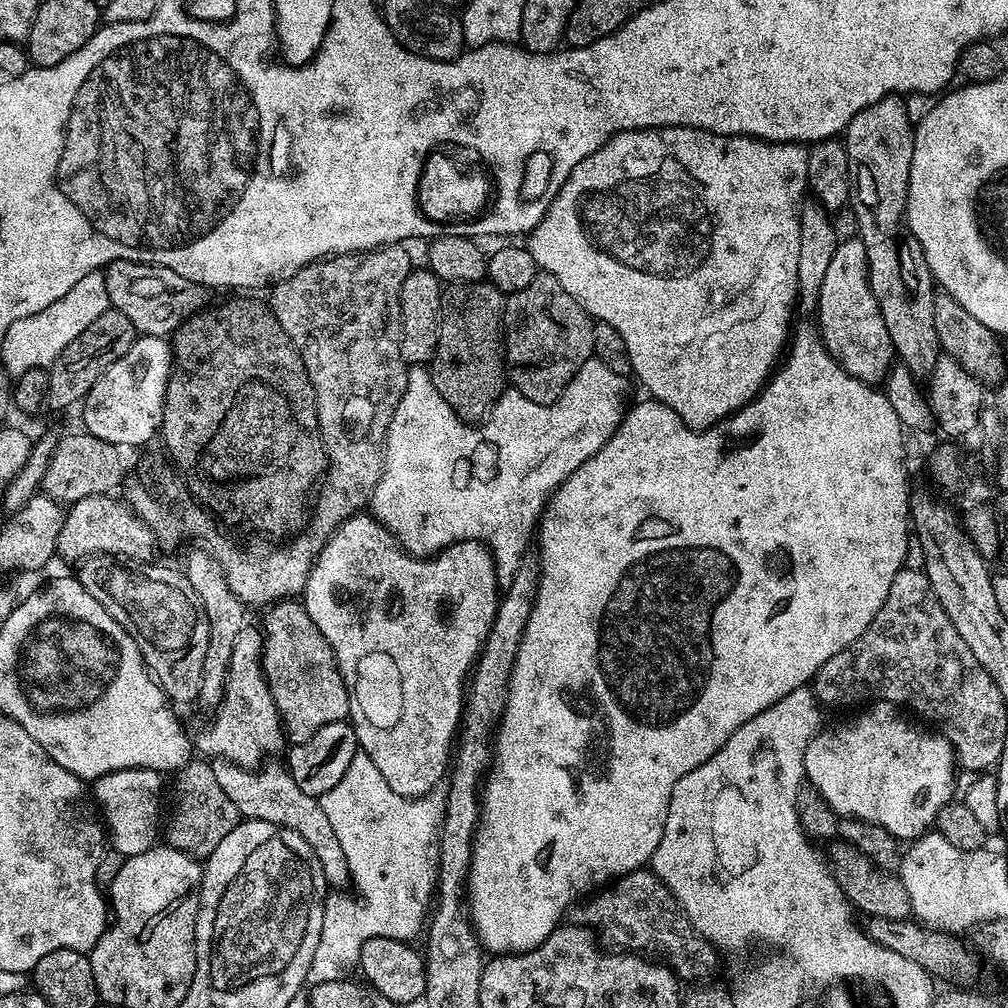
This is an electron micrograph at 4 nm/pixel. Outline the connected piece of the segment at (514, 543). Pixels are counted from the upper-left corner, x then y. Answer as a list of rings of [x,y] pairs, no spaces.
[[[593,358],[587,360],[580,367],[578,374],[574,374],[574,378],[566,386],[564,393],[553,404],[539,404],[530,398],[526,398],[516,388],[509,387],[497,398],[496,403],[492,405],[487,413],[486,419],[473,426],[471,423],[461,420],[460,415],[444,401],[440,389],[434,386],[427,367],[409,367],[408,381],[406,382],[406,390],[402,394],[402,402],[398,402],[398,406],[394,410],[394,418],[384,436],[384,469],[380,475],[378,486],[372,492],[371,515],[375,516],[378,523],[387,528],[388,533],[412,556],[423,556],[425,558],[434,556],[437,552],[449,548],[458,540],[480,541],[492,553],[497,581],[501,585],[508,585],[521,564],[525,563],[527,556],[524,555],[528,552],[528,539],[531,536],[533,539],[538,528],[538,521],[552,493],[560,487],[563,480],[570,478],[570,474],[574,470],[578,470],[578,466],[582,466],[582,462],[586,462],[591,456],[598,454],[598,450],[602,450],[602,446],[606,446],[608,439],[614,435],[623,422],[626,405],[629,403],[628,383],[629,381],[625,377],[614,374],[614,370],[610,370],[610,366],[606,366],[601,360]]]

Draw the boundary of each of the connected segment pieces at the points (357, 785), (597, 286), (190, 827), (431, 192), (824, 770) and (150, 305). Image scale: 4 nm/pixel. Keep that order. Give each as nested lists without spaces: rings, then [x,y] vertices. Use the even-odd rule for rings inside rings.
[[[362,751],[354,754],[350,766],[346,769],[346,774],[342,774],[342,782],[338,782],[338,786],[334,786],[334,790],[330,790],[326,795],[319,797],[322,810],[326,814],[326,818],[330,818],[330,827],[334,830],[334,835],[338,837],[338,846],[342,846],[342,854],[346,858],[346,866],[348,867],[348,879],[351,887],[356,887],[356,892],[360,895],[360,900],[364,904],[355,904],[345,893],[340,890],[333,891],[331,895],[325,899],[324,913],[322,914],[322,934],[318,942],[318,950],[314,950],[314,958],[310,962],[310,970],[308,971],[307,983],[309,985],[321,984],[322,982],[330,982],[331,980],[339,980],[347,977],[351,968],[355,969],[360,962],[360,951],[366,942],[370,942],[370,938],[390,938],[391,940],[403,940],[405,942],[415,941],[415,936],[421,935],[422,929],[426,924],[426,917],[430,912],[430,905],[434,900],[434,889],[436,887],[436,874],[438,871],[438,857],[440,854],[440,845],[438,837],[440,835],[440,827],[444,821],[444,807],[448,801],[448,793],[443,787],[437,786],[432,791],[426,793],[425,796],[403,796],[402,794],[394,794],[394,790],[390,790],[390,786],[386,786],[386,778],[382,778],[382,774],[378,774],[378,766],[374,766],[374,762],[370,762],[370,758]]]
[[[639,128],[638,130],[630,130],[629,132],[618,132],[610,137],[601,148],[594,150],[594,154],[587,156],[582,162],[578,162],[578,166],[574,166],[574,170],[570,174],[570,178],[562,186],[562,190],[554,198],[554,202],[548,207],[548,213],[538,222],[538,226],[533,232],[527,233],[526,247],[530,250],[530,254],[534,254],[534,262],[537,269],[541,272],[549,272],[558,278],[558,282],[562,282],[562,290],[566,290],[566,294],[570,294],[570,298],[574,298],[585,308],[588,315],[593,321],[601,324],[609,324],[614,326],[614,330],[618,330],[618,334],[622,334],[622,342],[626,342],[626,350],[630,350],[630,362],[632,363],[632,376],[640,379],[640,384],[645,388],[647,395],[653,400],[660,401],[670,410],[674,410],[674,414],[681,416],[691,428],[703,430],[711,428],[713,424],[718,424],[722,420],[728,419],[733,412],[739,412],[744,405],[750,403],[755,396],[759,396],[764,385],[768,382],[768,377],[772,375],[777,367],[778,361],[781,359],[782,353],[785,351],[786,345],[790,340],[790,329],[793,327],[792,308],[798,304],[798,258],[800,257],[800,210],[802,207],[802,199],[800,195],[805,195],[806,185],[808,183],[808,148],[798,144],[771,144],[765,140],[755,140],[753,136],[719,136],[713,132],[702,132],[698,128]]]
[[[194,758],[174,774],[173,780],[174,794],[166,830],[167,845],[197,858],[207,858],[240,823],[240,811],[223,792],[211,763],[205,759]]]
[[[436,140],[424,148],[420,168],[416,168],[416,184],[412,184],[412,208],[420,220],[437,224],[442,230],[486,226],[496,204],[500,204],[500,176],[480,148],[460,140]]]
[[[876,702],[853,720],[821,727],[806,746],[804,775],[807,783],[815,786],[836,811],[837,817],[865,820],[882,826],[897,841],[919,840],[935,825],[936,816],[944,805],[953,799],[952,787],[956,784],[958,761],[952,743],[939,731],[927,732],[916,724],[904,720],[903,711],[889,702]]]
[[[116,260],[103,269],[103,273],[109,305],[115,311],[126,314],[126,318],[134,322],[137,333],[146,336],[171,337],[185,320],[209,303],[210,292],[204,285],[190,282],[182,278],[182,274],[174,274],[174,270],[158,268],[155,264]]]

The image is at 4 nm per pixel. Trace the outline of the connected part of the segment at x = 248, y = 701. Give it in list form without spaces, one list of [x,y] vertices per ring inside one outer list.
[[[246,626],[240,631],[234,642],[234,654],[230,654],[224,696],[214,709],[216,717],[209,728],[194,736],[194,748],[201,757],[229,760],[232,764],[241,764],[243,768],[255,769],[261,762],[275,757],[272,756],[275,752],[285,751],[284,726],[260,665],[263,649],[264,637],[259,627]]]

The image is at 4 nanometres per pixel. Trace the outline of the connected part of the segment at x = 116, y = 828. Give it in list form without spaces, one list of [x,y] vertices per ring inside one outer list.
[[[127,768],[100,776],[90,792],[102,817],[111,851],[130,857],[150,850],[157,843],[156,823],[160,820],[160,795],[165,777],[149,768]]]

